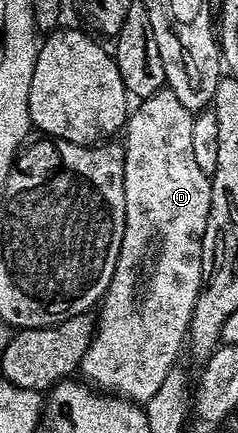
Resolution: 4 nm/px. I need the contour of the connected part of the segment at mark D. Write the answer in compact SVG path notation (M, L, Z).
M163 90L145 97L138 109L129 113L124 129L124 234L120 242L120 254L116 258L116 270L112 274L112 282L108 286L106 295L100 301L100 307L96 312L96 327L94 337L84 354L80 365L80 372L95 389L101 390L106 394L121 396L135 402L145 402L152 398L156 390L162 385L168 372L175 368L179 363L178 351L183 351L184 341L187 339L190 331L190 319L196 306L198 291L202 289L202 239L208 226L208 214L210 213L210 203L212 194L210 193L211 177L200 170L200 165L196 162L196 157L192 151L192 126L194 125L195 113L189 112L184 105L180 103L180 98L168 90Z

